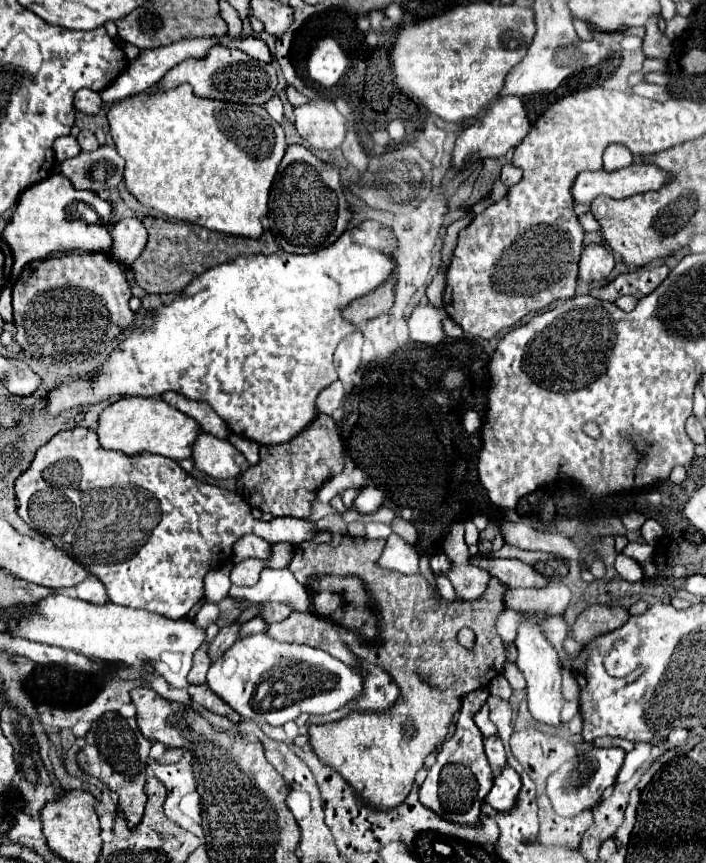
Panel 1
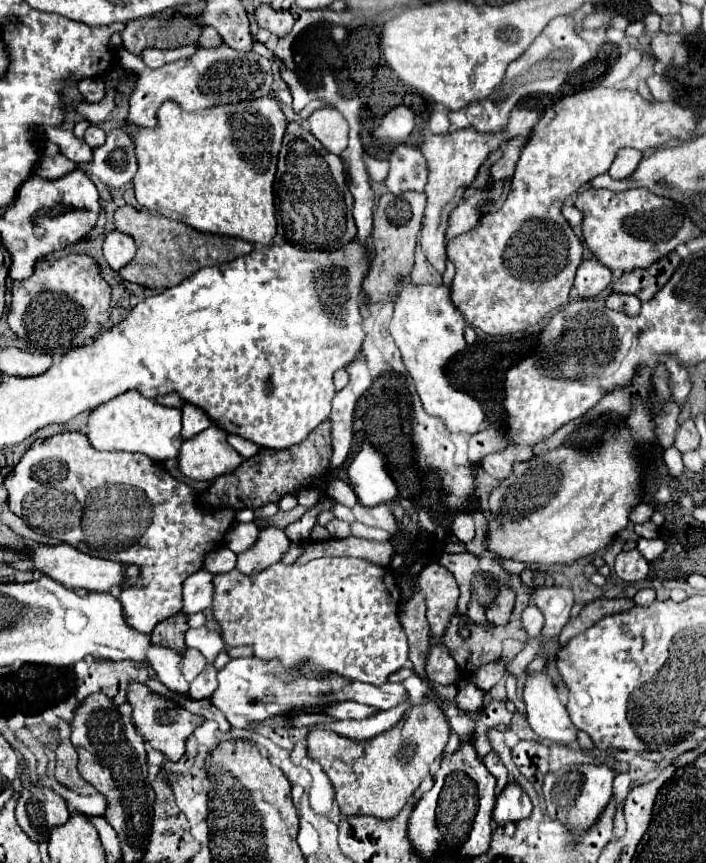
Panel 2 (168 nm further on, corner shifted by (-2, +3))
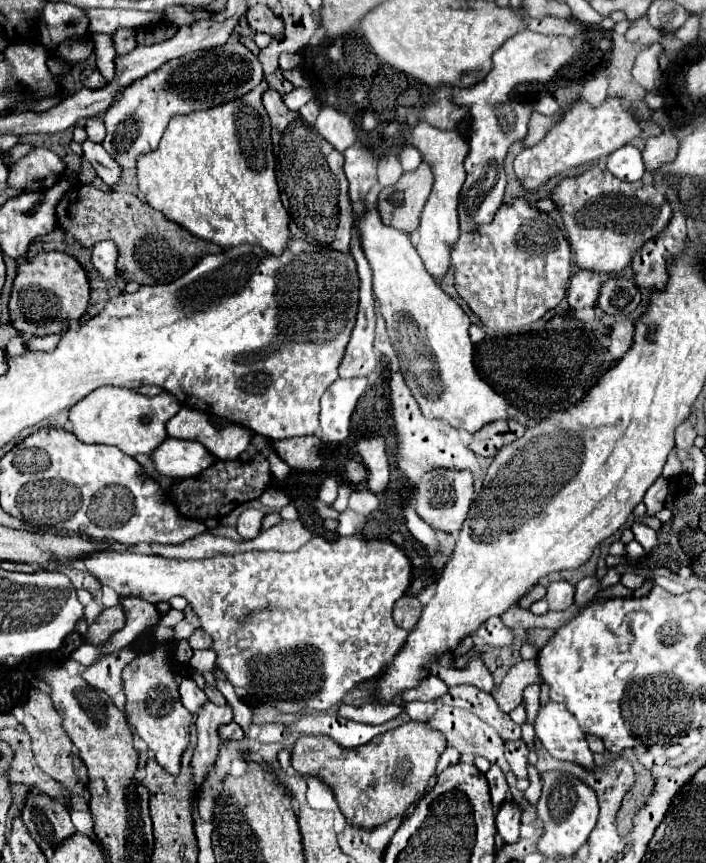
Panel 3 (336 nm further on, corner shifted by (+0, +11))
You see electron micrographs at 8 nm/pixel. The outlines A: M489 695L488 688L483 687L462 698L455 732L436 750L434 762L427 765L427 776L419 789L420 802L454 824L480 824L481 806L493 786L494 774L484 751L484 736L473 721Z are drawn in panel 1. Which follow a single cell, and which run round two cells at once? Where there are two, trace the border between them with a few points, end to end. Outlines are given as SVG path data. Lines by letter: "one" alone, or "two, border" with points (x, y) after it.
A: one

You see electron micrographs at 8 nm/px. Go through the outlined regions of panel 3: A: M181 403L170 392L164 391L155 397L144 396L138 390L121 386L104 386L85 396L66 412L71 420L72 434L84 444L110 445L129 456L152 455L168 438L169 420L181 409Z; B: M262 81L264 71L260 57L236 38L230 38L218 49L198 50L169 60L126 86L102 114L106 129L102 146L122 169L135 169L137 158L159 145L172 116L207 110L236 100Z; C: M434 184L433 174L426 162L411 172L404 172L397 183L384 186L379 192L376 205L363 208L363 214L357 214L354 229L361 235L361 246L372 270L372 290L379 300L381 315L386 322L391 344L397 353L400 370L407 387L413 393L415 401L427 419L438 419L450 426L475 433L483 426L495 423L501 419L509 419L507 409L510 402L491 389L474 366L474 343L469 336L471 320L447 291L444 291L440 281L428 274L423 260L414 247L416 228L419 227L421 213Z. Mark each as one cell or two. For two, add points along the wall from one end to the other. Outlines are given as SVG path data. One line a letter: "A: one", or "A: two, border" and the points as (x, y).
A: one
B: one
C: two, border (376, 205), (378, 216), (386, 225), (405, 231), (412, 237)

